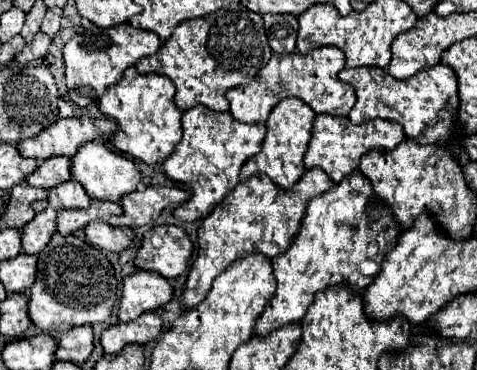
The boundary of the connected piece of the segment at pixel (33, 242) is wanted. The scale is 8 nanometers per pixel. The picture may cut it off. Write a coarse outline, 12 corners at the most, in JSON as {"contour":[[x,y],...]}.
{"contour":[[56,211],[36,213],[22,229],[24,253],[40,253],[56,233]]}

